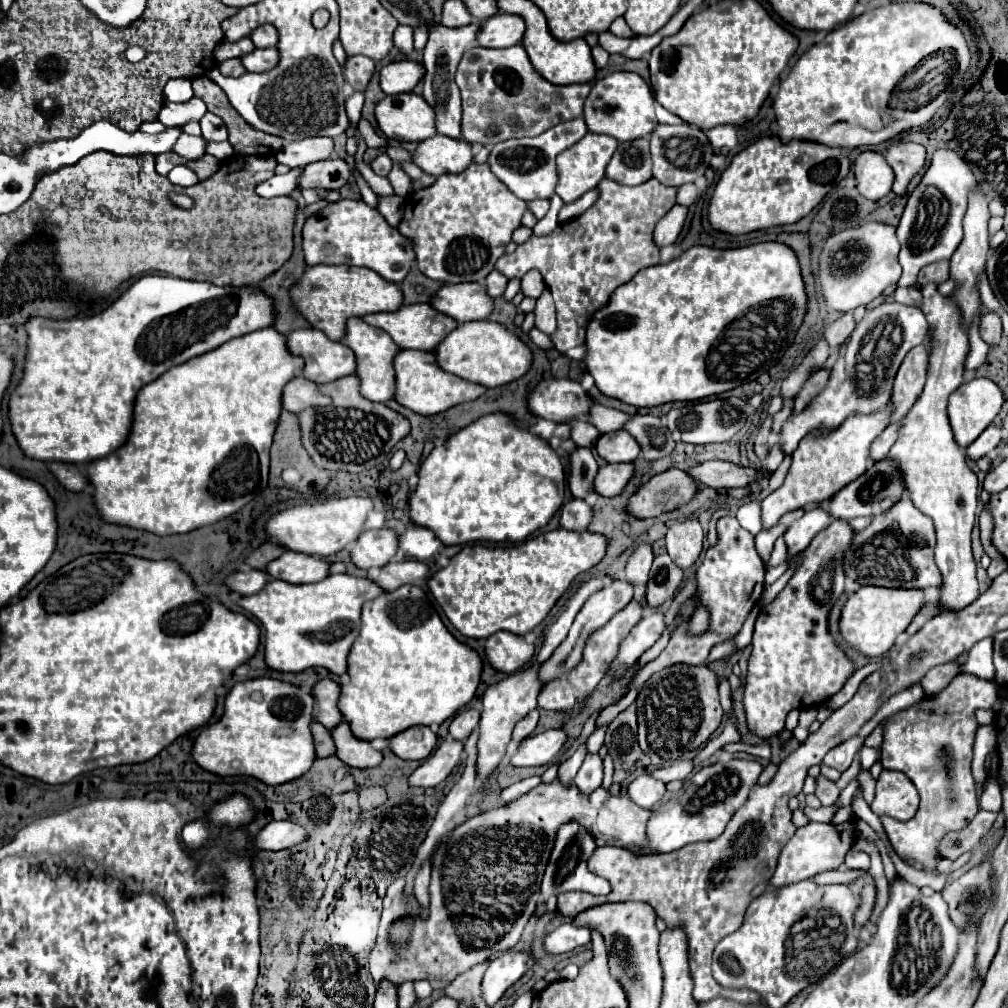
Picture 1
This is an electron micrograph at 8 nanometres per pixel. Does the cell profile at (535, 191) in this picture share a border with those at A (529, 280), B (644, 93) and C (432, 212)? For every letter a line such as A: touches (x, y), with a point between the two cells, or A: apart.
A: apart
B: touches (585, 123)
C: touches (505, 184)

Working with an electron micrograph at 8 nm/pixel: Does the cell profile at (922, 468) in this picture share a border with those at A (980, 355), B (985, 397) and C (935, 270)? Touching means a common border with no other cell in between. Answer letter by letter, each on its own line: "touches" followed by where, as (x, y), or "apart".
A: touches (967, 352)
B: touches (949, 418)
C: touches (927, 284)

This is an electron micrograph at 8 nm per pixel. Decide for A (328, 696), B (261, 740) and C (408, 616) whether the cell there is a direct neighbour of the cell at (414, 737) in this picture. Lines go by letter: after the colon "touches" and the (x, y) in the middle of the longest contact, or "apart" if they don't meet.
A: apart
B: apart
C: touches (410, 727)

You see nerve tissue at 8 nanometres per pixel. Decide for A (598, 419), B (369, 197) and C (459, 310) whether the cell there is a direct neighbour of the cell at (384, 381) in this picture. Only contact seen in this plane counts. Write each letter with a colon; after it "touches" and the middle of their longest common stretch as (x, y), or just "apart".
A: apart
B: apart
C: apart

